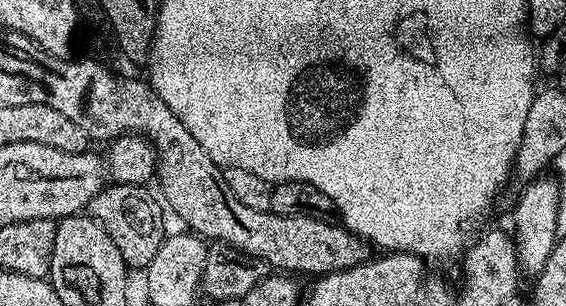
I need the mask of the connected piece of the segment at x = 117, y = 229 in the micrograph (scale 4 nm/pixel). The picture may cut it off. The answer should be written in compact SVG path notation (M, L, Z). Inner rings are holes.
M135 183L106 185L91 200L87 208L88 214L103 225L107 237L115 241L115 249L119 249L125 266L129 269L148 267L151 257L159 253L161 240L167 234L165 219L161 216L162 204L160 202L157 204L145 190L144 186Z

